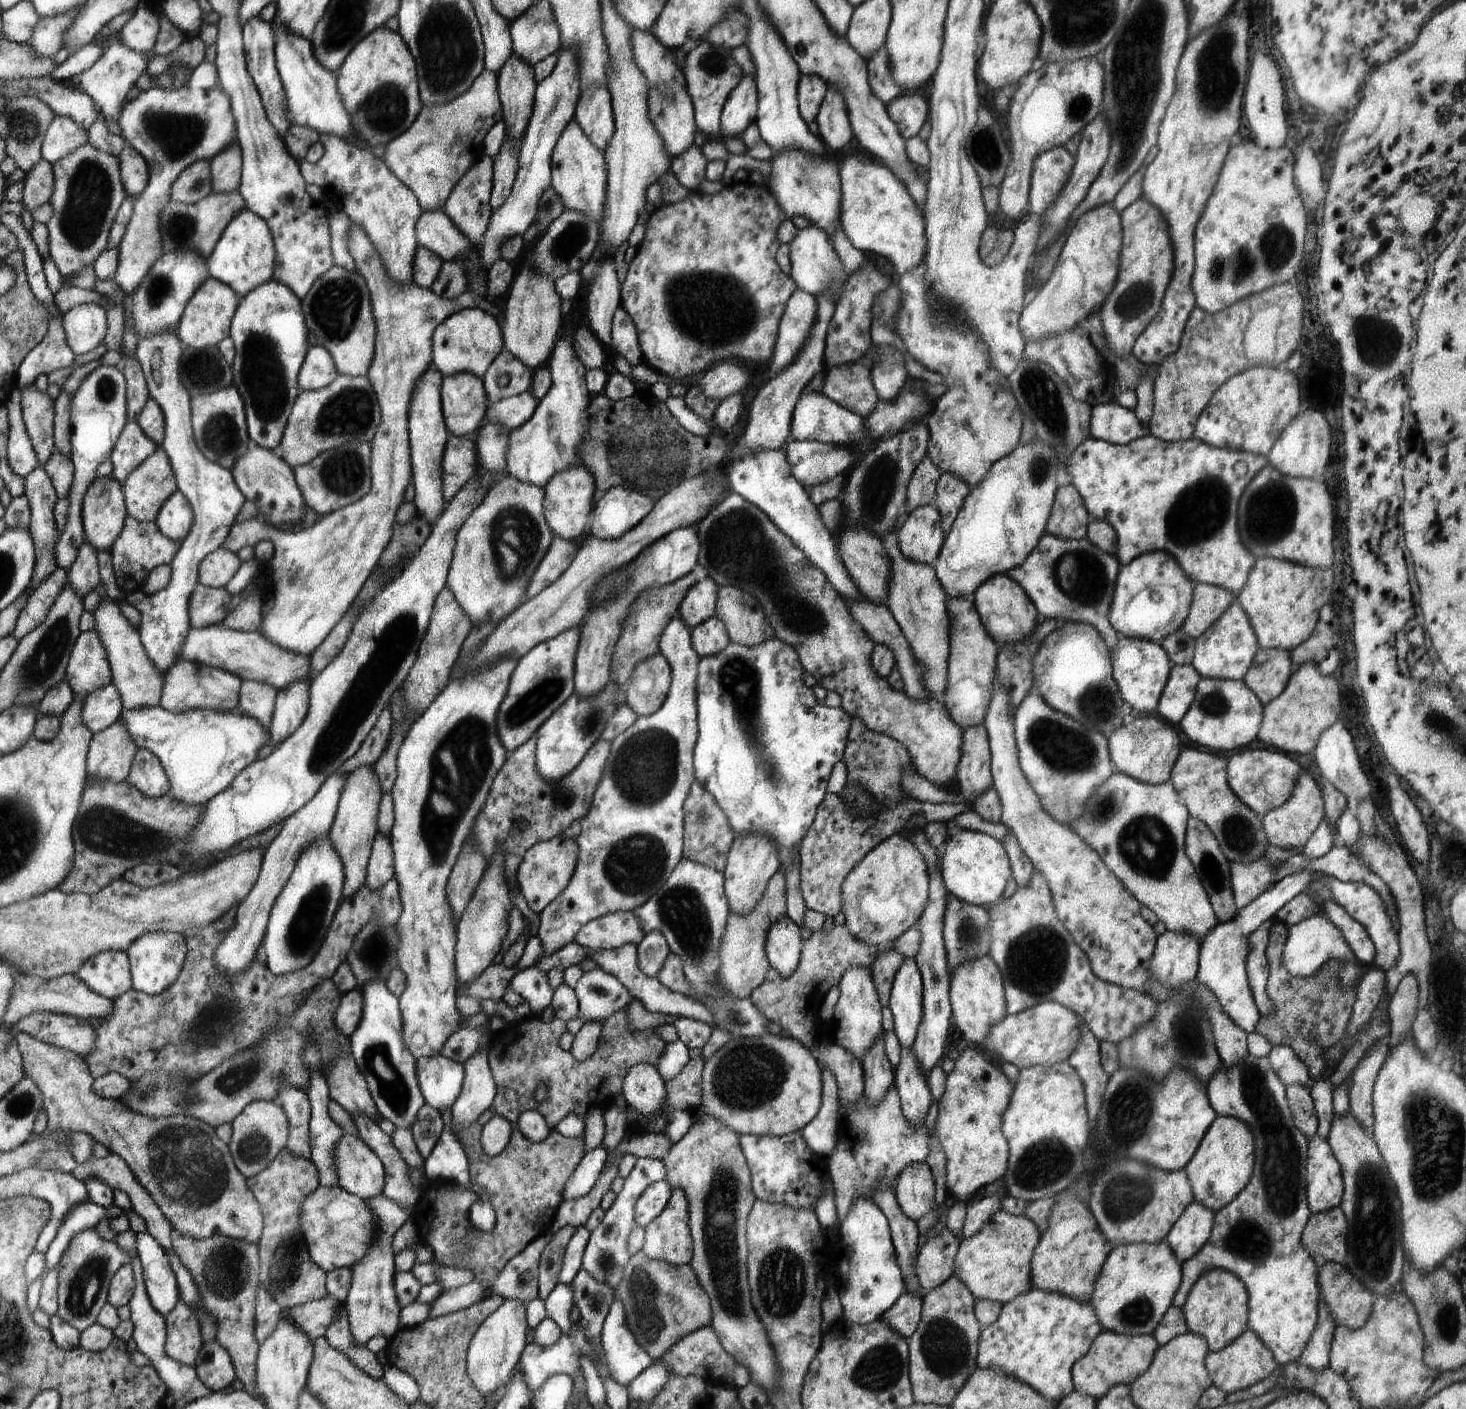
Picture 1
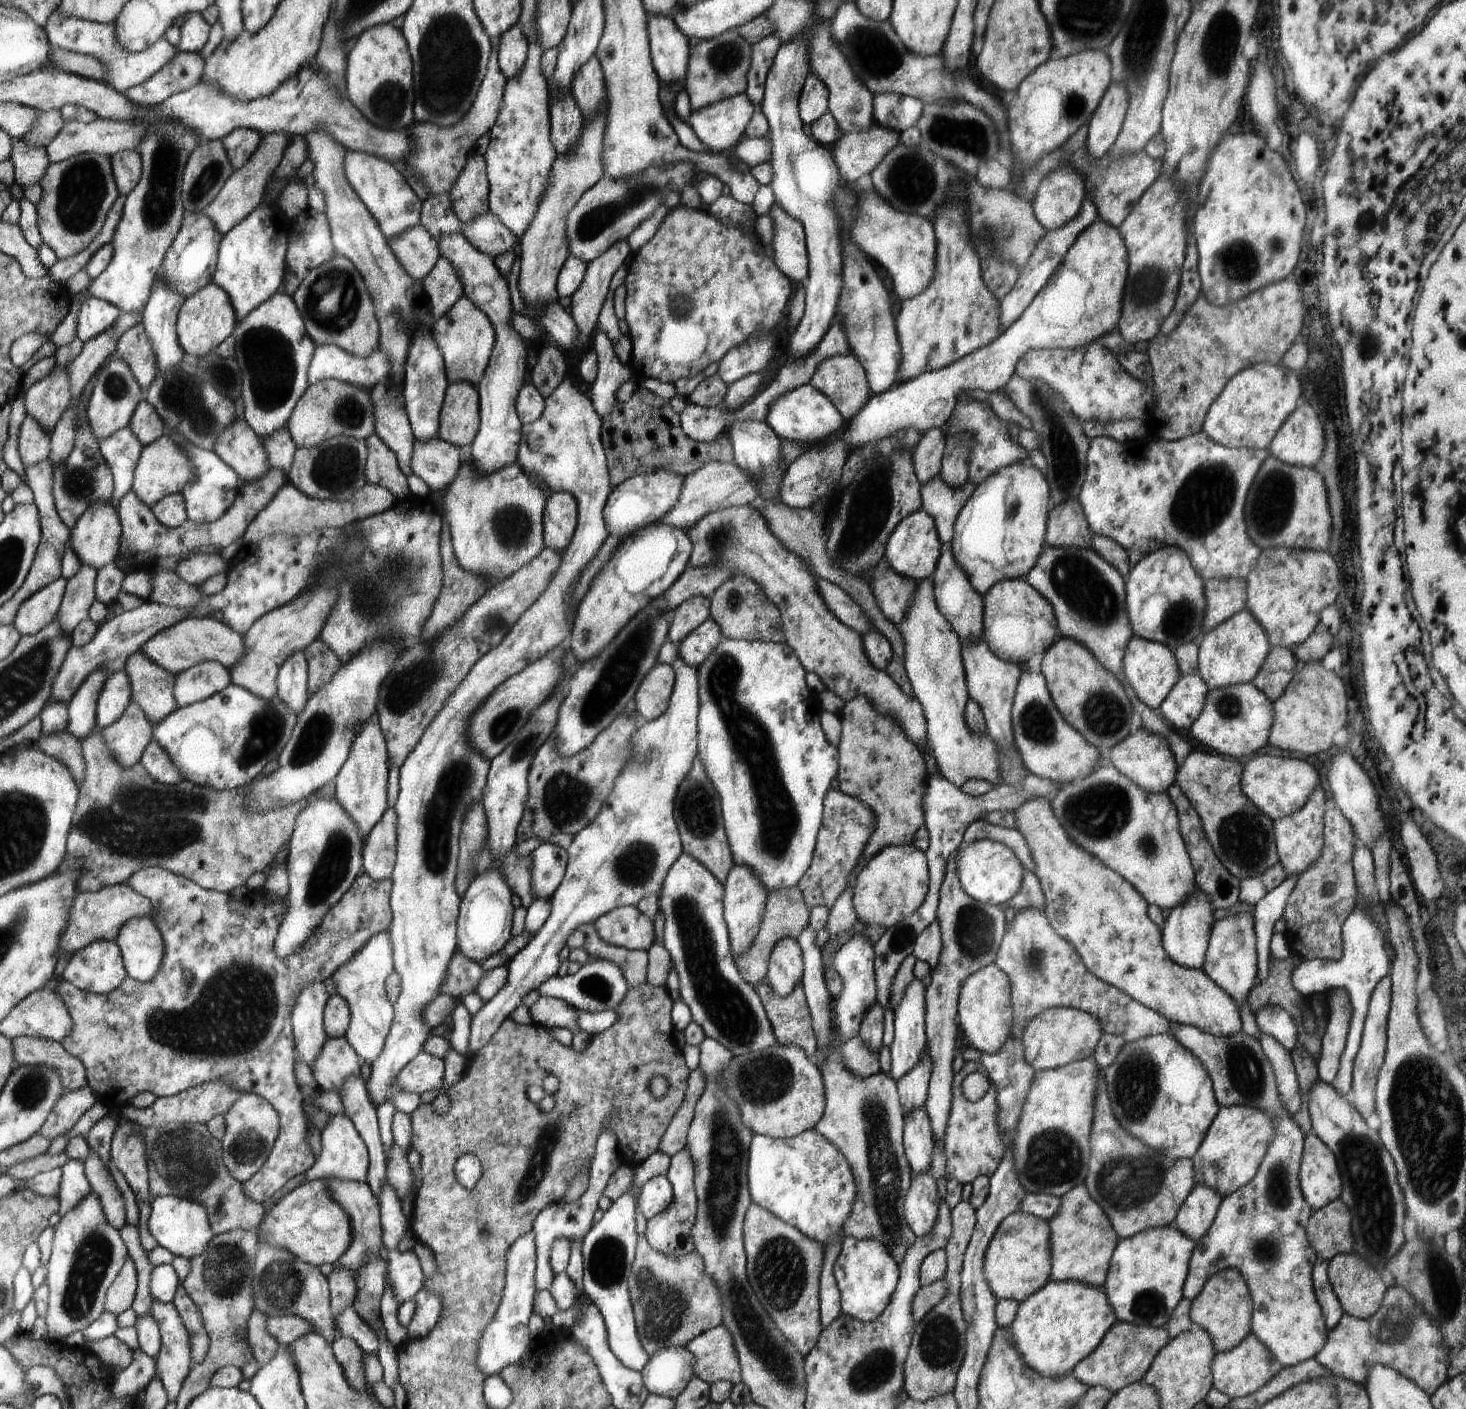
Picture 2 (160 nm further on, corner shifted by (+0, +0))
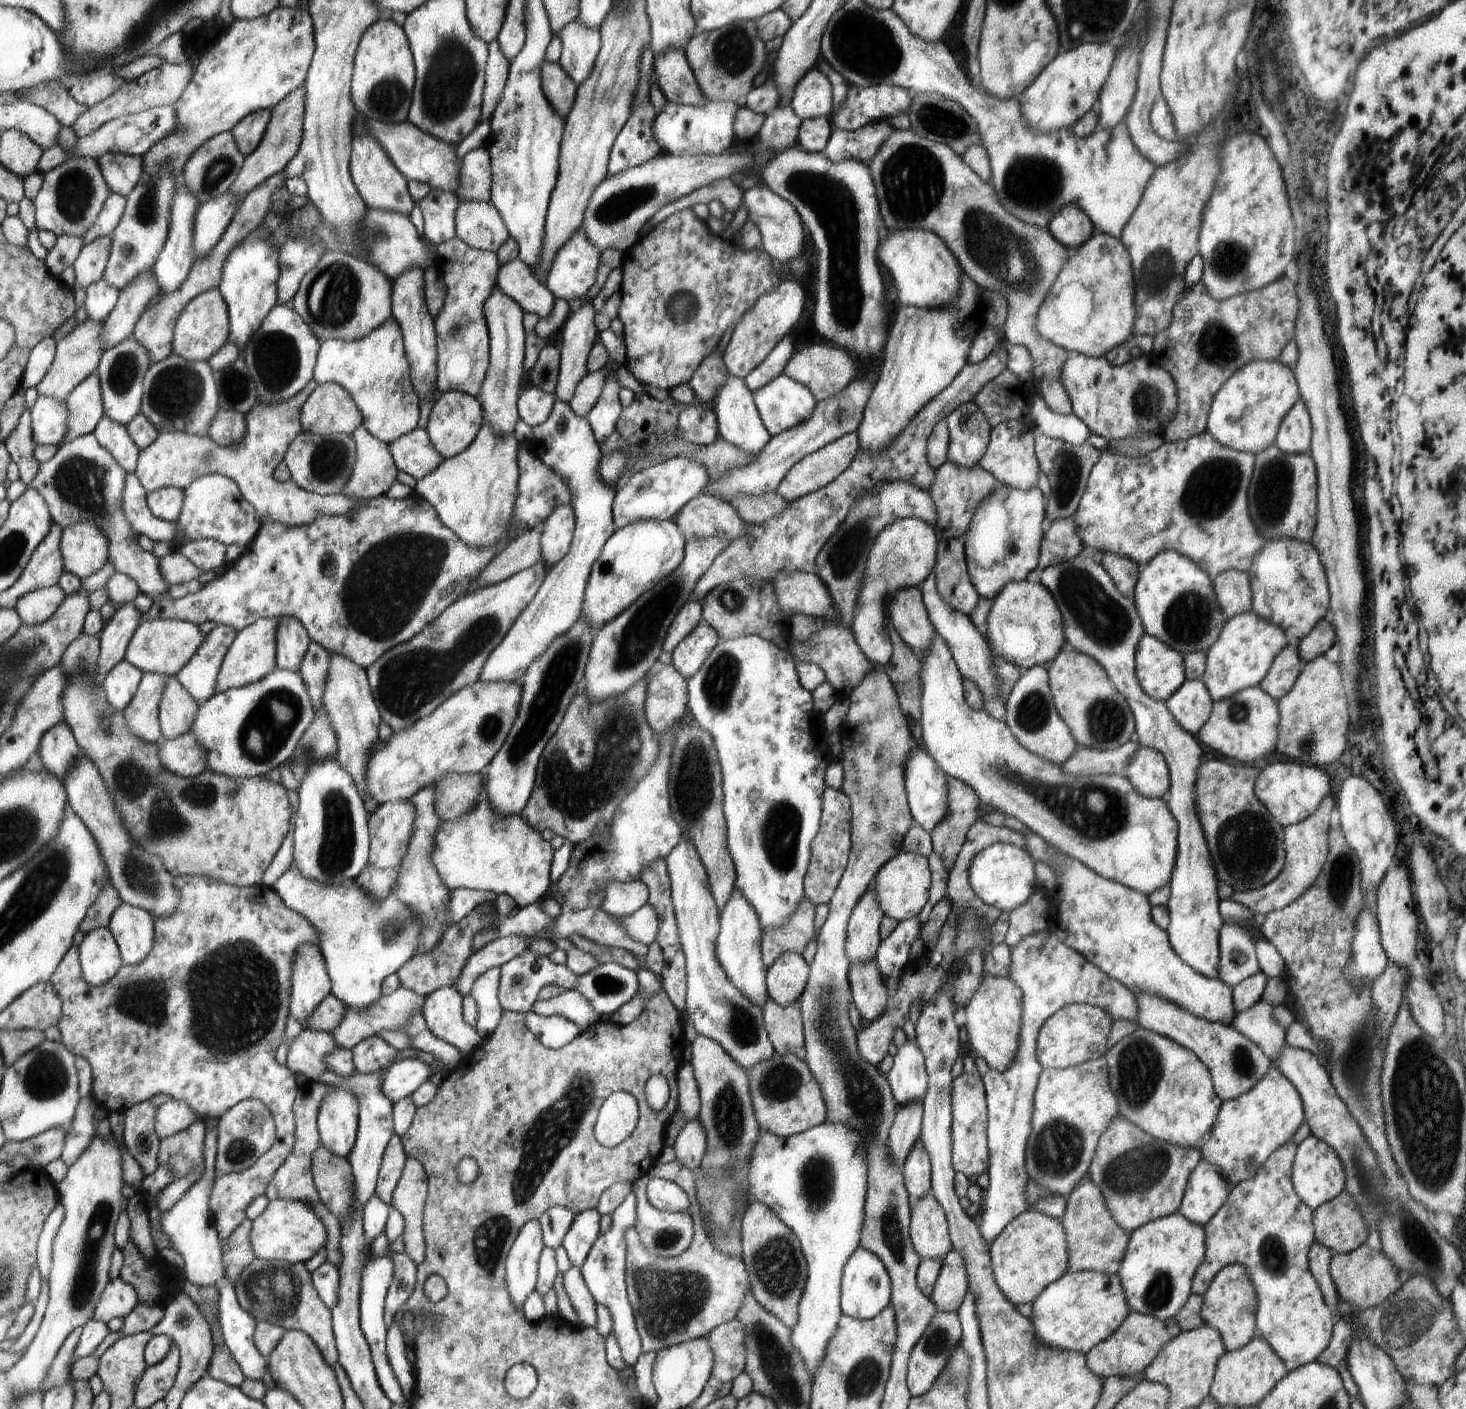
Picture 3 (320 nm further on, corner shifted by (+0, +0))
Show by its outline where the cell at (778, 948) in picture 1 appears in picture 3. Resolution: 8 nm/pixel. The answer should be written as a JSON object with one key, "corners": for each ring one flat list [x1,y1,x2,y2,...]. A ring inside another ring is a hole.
{"corners":[[786,952,765,977,770,998,781,1006,797,1003,809,981,809,965,800,954]]}

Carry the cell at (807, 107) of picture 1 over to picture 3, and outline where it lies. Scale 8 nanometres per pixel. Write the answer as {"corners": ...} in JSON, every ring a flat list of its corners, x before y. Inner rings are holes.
{"corners":[[816,67,808,70,792,90,789,106,802,120,829,117,833,113,833,86]]}

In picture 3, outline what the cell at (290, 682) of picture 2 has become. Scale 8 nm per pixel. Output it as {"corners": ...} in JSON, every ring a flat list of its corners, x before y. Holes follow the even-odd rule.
{"corners":[[282,616,278,620,280,622,278,622,276,666,298,672,311,644,309,632,294,616]]}

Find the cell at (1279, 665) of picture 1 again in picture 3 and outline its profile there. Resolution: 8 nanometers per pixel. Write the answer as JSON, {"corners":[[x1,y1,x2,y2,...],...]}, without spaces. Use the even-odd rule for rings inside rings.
{"corners":[[1290,643,1276,656,1259,686,1273,699,1279,701,1293,687,1302,666,1297,644]]}

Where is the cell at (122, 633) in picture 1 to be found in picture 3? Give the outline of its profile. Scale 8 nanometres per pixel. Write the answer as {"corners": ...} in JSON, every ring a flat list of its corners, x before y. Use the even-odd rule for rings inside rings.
{"corners":[[176,676,169,677,158,706,162,738,178,738,182,734,189,734,198,706]]}

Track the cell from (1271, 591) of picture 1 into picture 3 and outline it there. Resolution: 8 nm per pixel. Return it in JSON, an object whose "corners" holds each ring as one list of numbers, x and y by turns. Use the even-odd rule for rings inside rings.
{"corners":[[1289,538,1267,540,1260,552,1254,556,1248,574,1251,582,1251,597,1253,598,1252,610,1259,617,1282,628,1291,643,1299,642,1316,626,1320,619,1325,618,1330,602,1329,586,1322,561,1312,543]]}

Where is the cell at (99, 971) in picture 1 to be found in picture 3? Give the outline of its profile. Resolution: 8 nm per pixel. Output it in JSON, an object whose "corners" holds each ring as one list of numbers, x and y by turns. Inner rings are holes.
{"corners":[[109,928,88,932,77,947,81,974,90,986,109,983,124,966,120,946]]}

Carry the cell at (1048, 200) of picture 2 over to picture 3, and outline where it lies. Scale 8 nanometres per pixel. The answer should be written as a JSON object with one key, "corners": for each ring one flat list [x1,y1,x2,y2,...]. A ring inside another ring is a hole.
{"corners":[[1074,203,1062,207,1052,217,1048,230,1059,243,1072,250,1083,245,1095,231,1086,213]]}

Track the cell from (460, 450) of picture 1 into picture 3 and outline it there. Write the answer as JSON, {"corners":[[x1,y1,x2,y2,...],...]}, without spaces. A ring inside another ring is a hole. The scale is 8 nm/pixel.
{"corners":[[416,428,390,442,389,446,398,471,414,477,417,482,431,475,444,462,425,429]]}

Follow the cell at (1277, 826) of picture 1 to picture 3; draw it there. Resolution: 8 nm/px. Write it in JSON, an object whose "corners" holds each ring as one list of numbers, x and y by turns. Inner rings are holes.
{"corners":[[1331,794,1325,796,1317,811,1307,819,1295,825,1283,827,1283,845,1285,848,1284,868,1278,876,1265,884,1262,889,1253,891,1234,892,1231,899,1252,912,1268,915,1272,911,1279,911,1298,900,1315,882,1323,870,1329,851,1328,833,1330,830,1330,812,1334,808,1334,798]]}

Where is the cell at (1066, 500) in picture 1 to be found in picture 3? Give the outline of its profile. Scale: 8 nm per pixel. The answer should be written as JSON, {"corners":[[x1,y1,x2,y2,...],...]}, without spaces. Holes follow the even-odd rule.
{"corners":[[1074,517,1058,518,1043,536,1036,571,1042,572,1044,568,1058,562,1068,562,1080,555,1083,549,1084,542,1076,532]]}

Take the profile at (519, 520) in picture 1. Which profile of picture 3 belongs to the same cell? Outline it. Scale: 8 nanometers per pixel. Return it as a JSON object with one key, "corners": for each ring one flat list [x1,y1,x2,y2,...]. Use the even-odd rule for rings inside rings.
{"corners":[[484,424,473,445,465,452,448,458,431,474,417,482,414,492,422,496,436,510,442,524,468,546,468,548,494,548,498,542,508,538,508,532,514,530,514,510,518,498,518,442,515,434,500,436,488,424]]}

